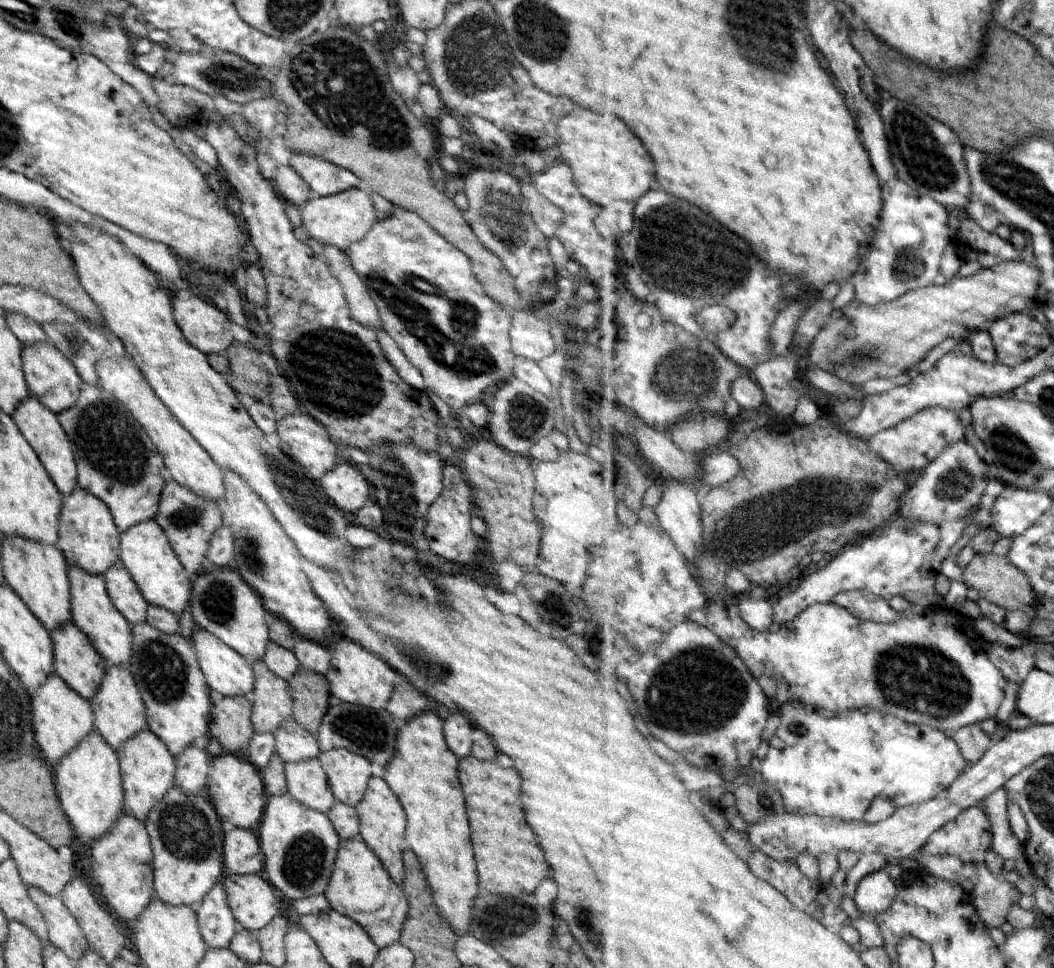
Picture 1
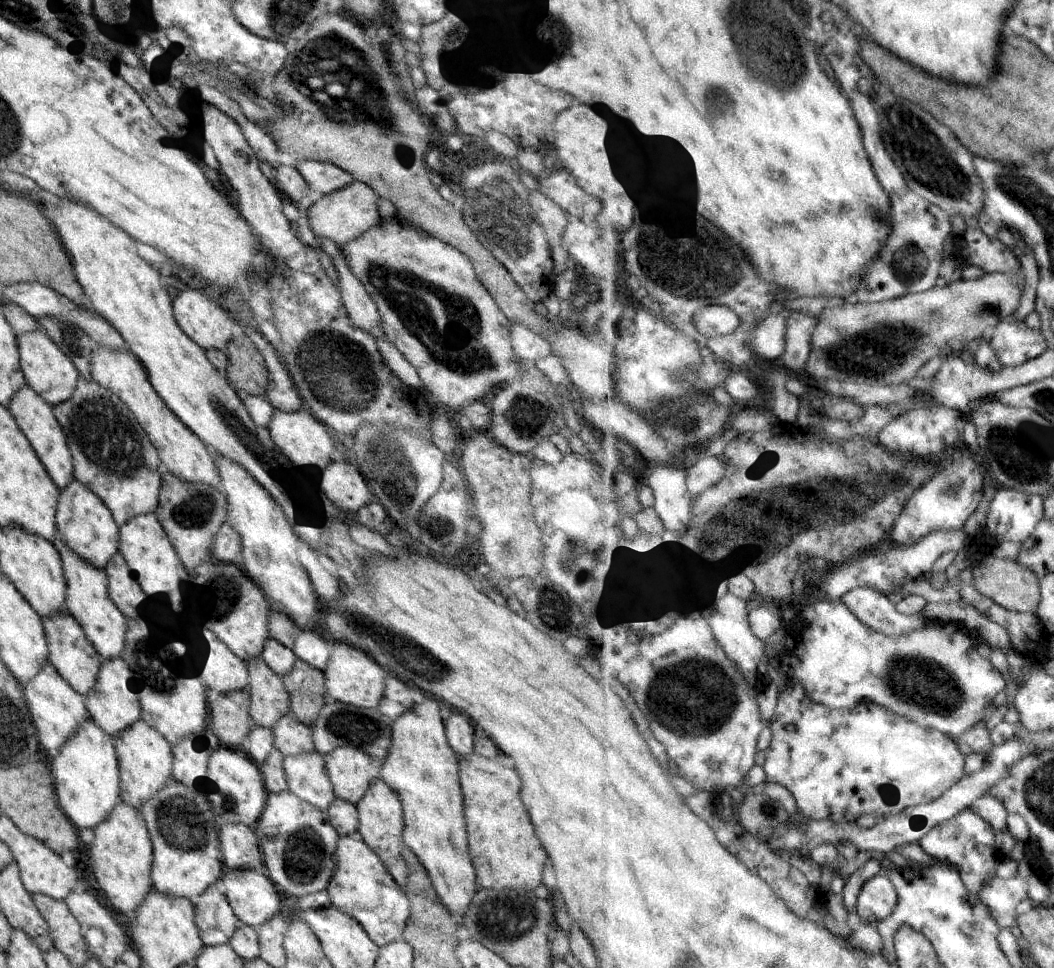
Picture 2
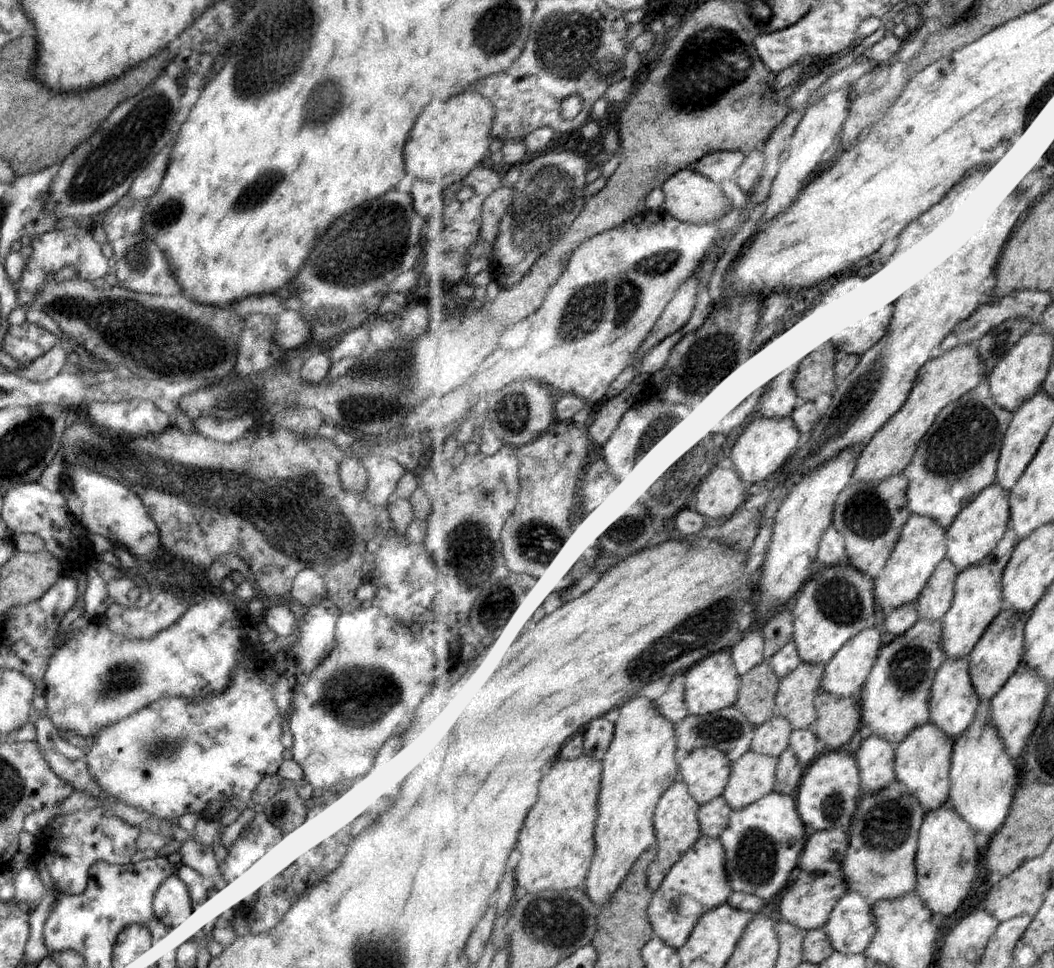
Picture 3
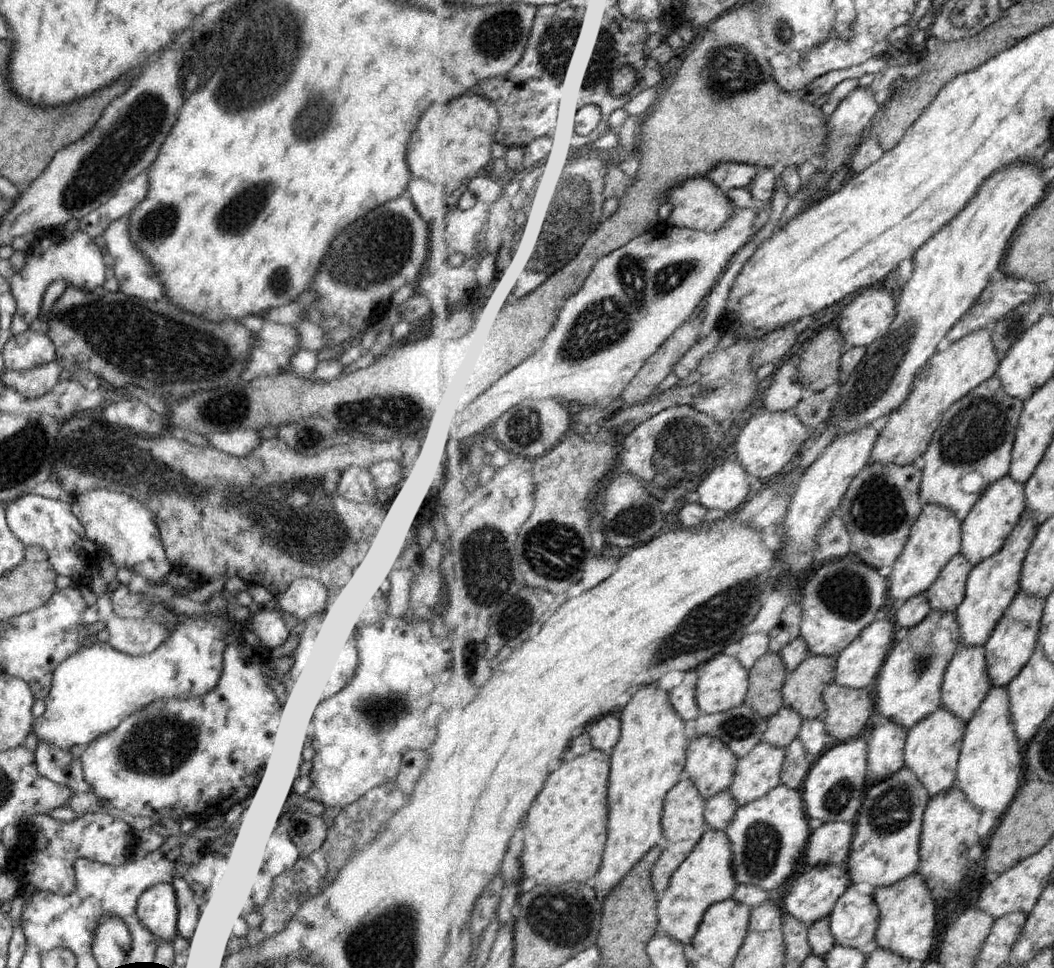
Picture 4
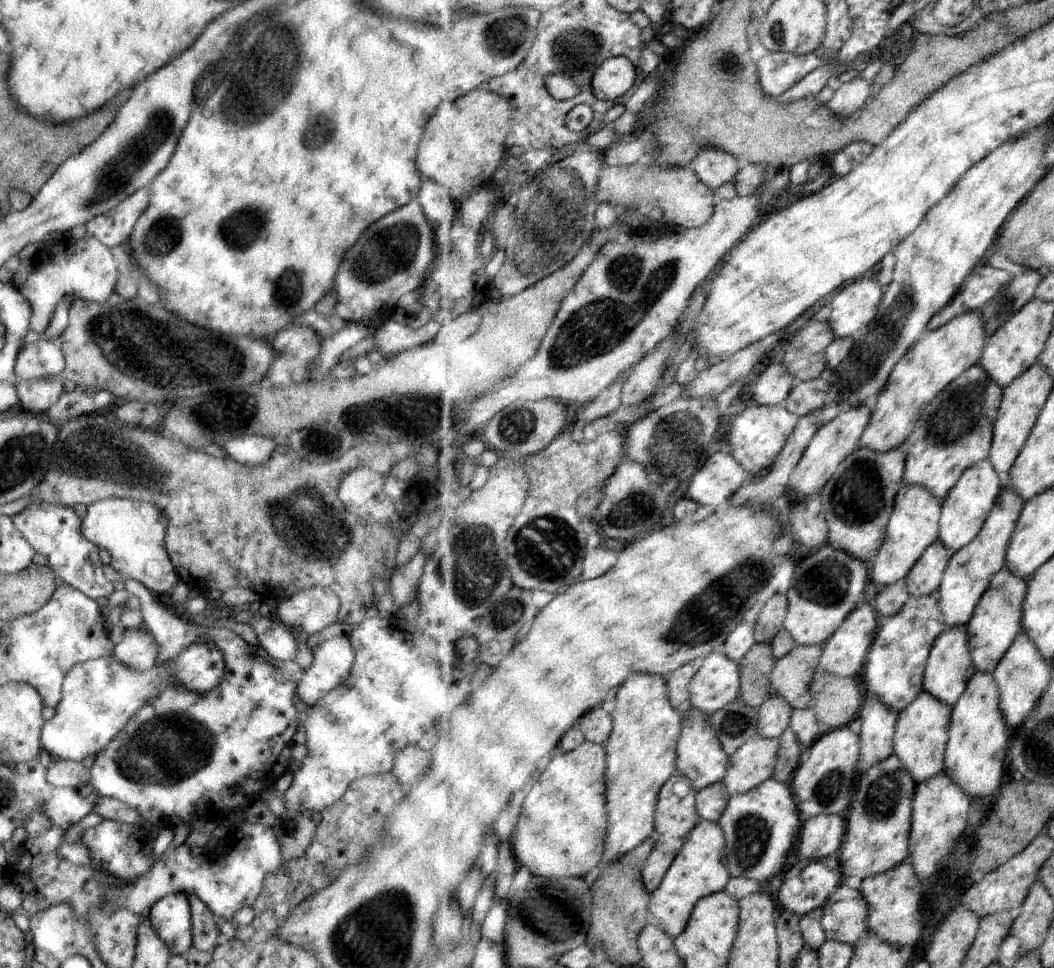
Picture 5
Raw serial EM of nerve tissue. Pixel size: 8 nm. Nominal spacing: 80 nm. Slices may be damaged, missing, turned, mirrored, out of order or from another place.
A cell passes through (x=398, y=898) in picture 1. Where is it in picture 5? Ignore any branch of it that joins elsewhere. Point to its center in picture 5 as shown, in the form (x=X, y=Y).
(x=702, y=869)

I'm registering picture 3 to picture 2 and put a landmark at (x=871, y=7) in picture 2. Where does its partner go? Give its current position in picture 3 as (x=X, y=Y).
(x=177, y=1)

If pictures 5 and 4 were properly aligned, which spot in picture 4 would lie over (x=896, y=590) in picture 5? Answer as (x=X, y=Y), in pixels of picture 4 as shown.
(x=917, y=598)

